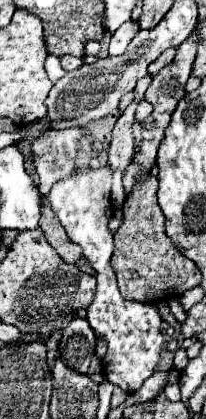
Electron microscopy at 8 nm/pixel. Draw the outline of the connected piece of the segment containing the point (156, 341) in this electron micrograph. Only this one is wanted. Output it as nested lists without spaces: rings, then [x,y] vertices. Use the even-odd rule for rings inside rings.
[[[79,244],[83,256],[95,270],[97,288],[91,306],[87,306],[87,320],[97,336],[107,340],[107,354],[103,356],[103,370],[111,376],[111,382],[125,392],[137,392],[141,384],[153,374],[159,362],[159,352],[163,350],[162,318],[155,305],[125,300],[117,288],[115,272],[109,264],[113,244]],[[123,334],[129,334],[129,344],[123,342]]]

